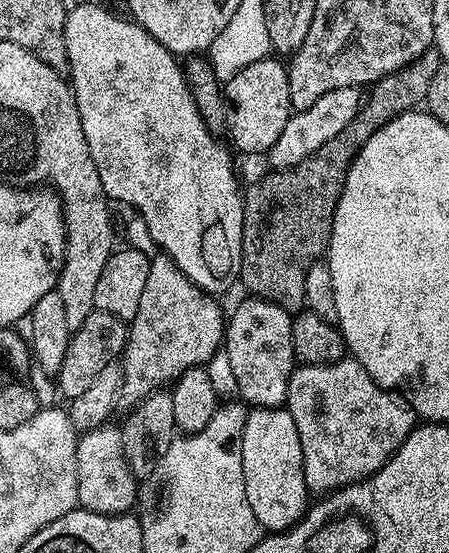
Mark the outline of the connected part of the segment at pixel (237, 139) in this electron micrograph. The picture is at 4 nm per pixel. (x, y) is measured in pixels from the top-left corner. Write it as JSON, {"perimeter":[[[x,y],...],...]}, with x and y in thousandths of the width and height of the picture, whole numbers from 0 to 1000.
{"perimeter":[[[599,101],[539,123],[497,157],[503,179],[503,237],[517,248],[514,262],[543,278],[586,280],[628,246],[637,217],[655,203],[646,188],[646,152],[639,118],[621,103]]]}

